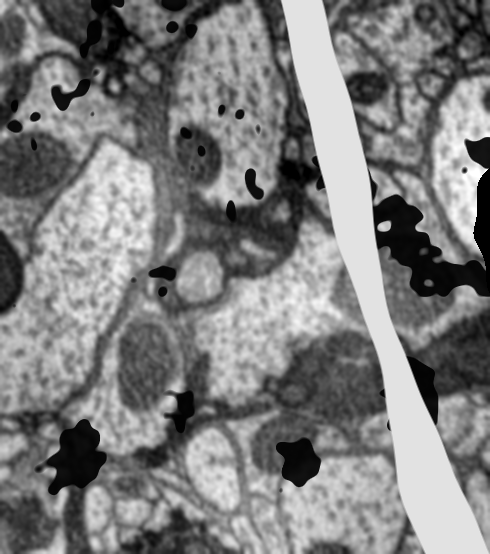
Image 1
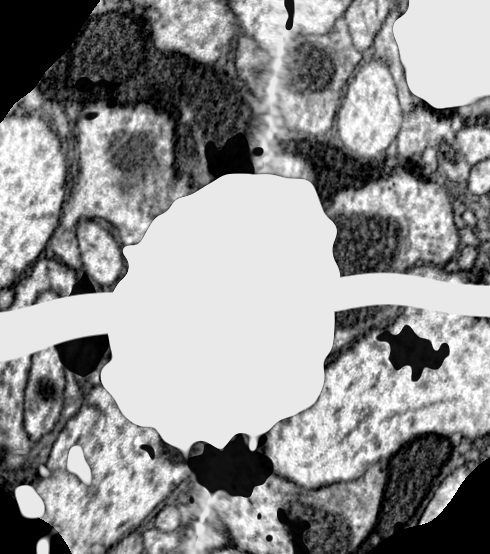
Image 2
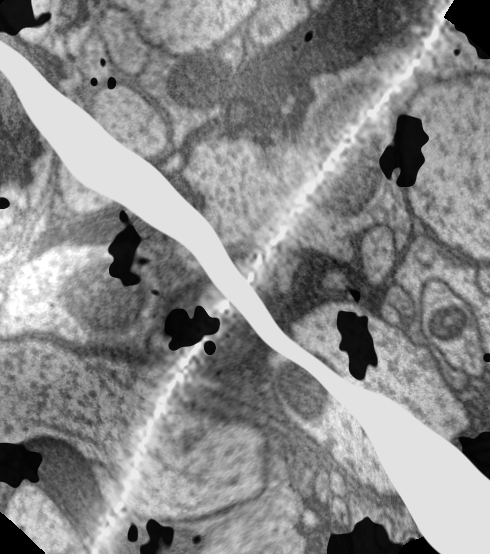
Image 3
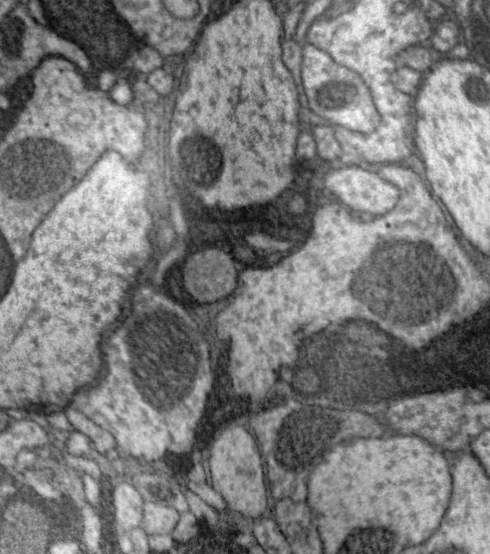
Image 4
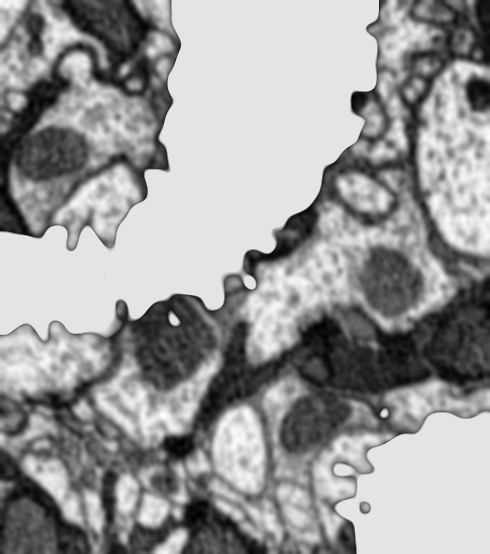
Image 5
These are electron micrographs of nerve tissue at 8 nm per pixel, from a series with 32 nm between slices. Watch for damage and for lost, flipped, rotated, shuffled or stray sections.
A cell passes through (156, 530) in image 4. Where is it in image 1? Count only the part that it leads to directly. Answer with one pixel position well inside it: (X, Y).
(129, 512)

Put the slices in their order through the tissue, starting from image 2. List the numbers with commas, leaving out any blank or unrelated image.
2, 5, 4, 1, 3

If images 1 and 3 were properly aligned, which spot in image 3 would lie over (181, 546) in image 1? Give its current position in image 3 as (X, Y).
(8, 151)

